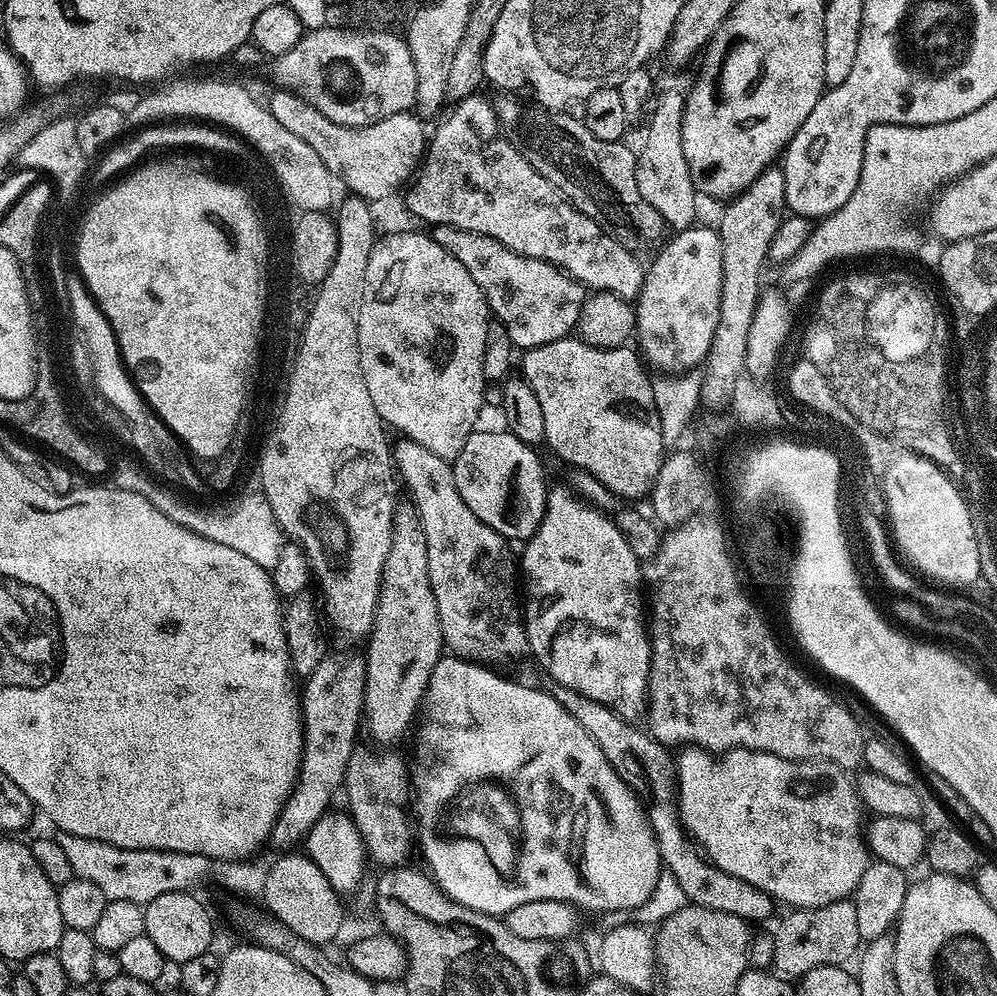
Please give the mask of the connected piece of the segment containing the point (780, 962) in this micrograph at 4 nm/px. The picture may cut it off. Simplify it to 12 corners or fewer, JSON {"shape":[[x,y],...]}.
{"shape":[[851,899],[798,908],[774,928],[771,967],[844,966],[862,941]]}

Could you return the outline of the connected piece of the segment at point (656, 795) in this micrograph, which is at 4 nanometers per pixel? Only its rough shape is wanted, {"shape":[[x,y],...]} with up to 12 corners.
{"shape":[[549,679],[646,805],[689,904],[749,922],[772,896],[709,861],[680,820],[676,760],[643,727]]}

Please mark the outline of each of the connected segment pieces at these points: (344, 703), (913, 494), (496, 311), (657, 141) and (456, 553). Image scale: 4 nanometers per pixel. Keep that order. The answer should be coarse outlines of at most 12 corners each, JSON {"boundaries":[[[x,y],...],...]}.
{"boundaries":[[[327,653],[301,687],[303,762],[269,849],[331,807],[357,745],[360,653]],[[894,456],[882,500],[894,544],[944,584],[981,579],[959,490]],[[486,234],[430,235],[517,349],[565,339],[586,289]],[[661,92],[637,149],[638,194],[673,231],[695,223],[687,95]],[[407,438],[394,468],[426,534],[445,645],[529,655],[518,560]]]}

